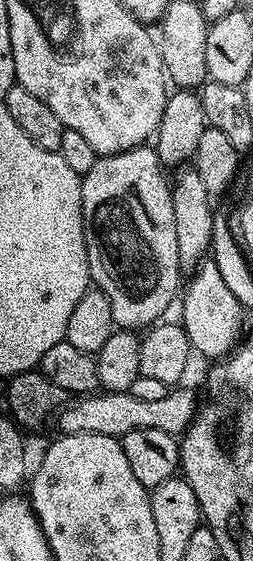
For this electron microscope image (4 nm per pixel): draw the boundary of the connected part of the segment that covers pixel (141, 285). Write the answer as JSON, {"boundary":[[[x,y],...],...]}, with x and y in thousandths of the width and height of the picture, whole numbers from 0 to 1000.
{"boundary":[[[565,258],[455,276],[399,278],[364,294],[364,301],[320,314],[324,399],[356,494],[368,510],[403,519],[411,529],[427,529],[455,578],[482,586],[577,586],[628,574],[711,519],[696,380],[680,380],[676,328],[652,310],[660,307],[625,283],[621,267],[605,260]]]}

